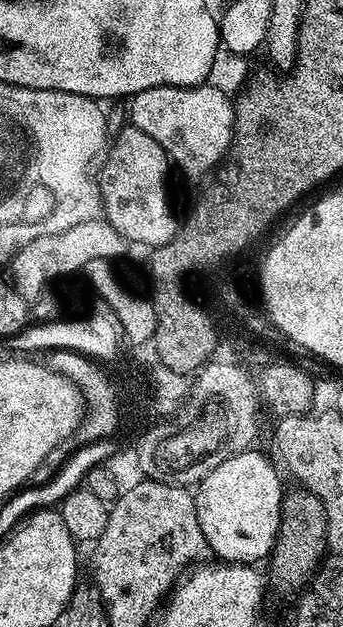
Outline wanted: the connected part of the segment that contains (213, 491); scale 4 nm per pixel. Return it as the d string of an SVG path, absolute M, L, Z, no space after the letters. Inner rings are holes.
M248 448L217 464L194 491L197 520L216 559L227 564L259 564L275 547L285 485L272 462Z

